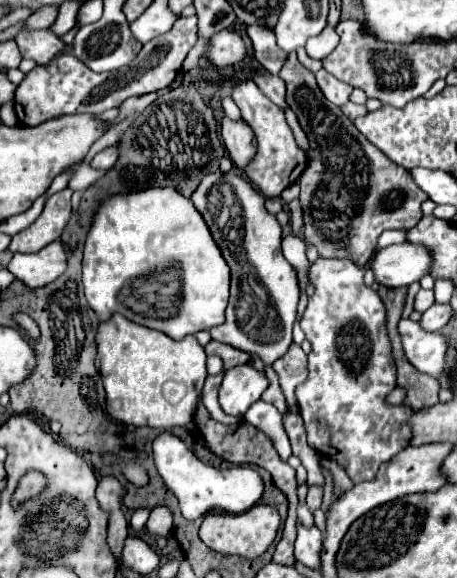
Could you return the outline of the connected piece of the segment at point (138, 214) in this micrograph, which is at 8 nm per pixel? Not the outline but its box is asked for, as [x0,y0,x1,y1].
[83,187,231,341]

